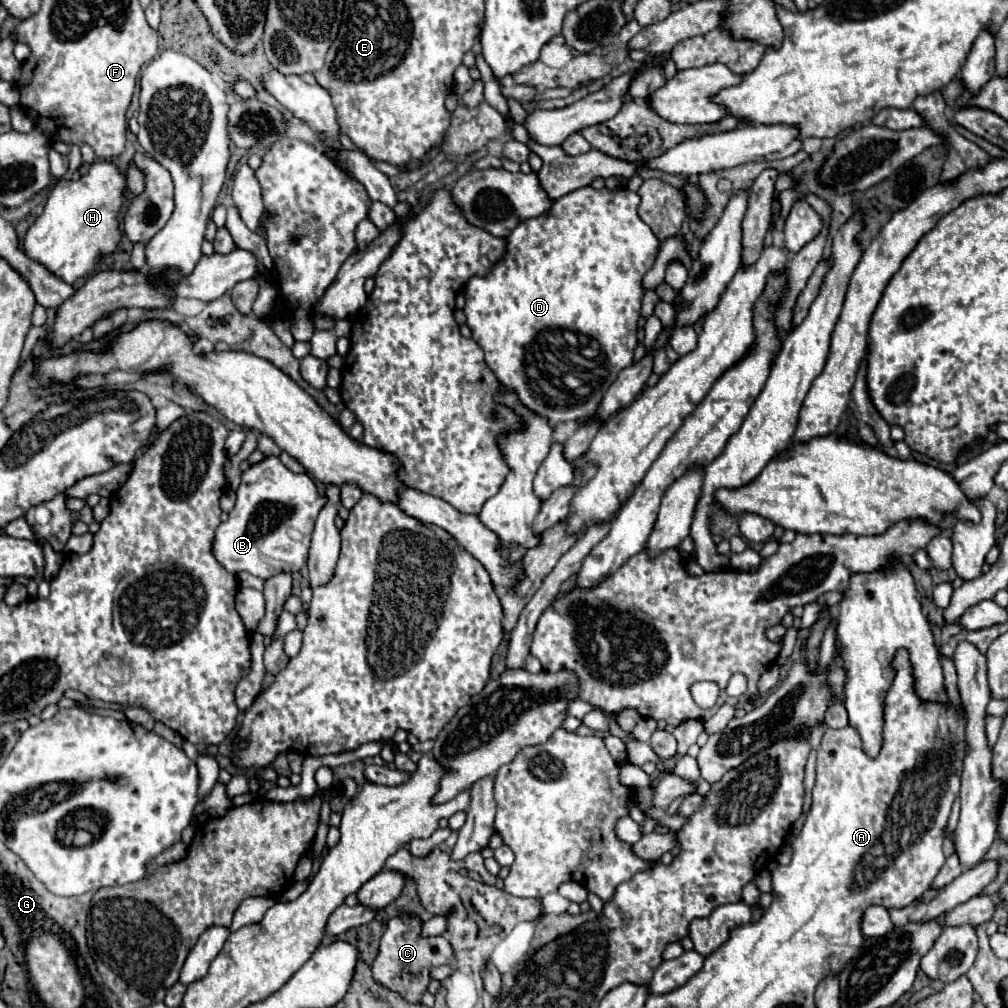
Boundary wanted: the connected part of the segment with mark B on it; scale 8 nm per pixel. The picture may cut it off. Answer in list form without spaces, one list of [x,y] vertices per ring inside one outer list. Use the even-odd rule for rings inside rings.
[[[265,457],[261,463],[251,465],[241,475],[235,507],[229,513],[229,519],[225,523],[221,523],[215,533],[213,553],[215,553],[217,561],[229,573],[247,571],[261,579],[269,579],[279,573],[289,573],[289,575],[297,573],[303,569],[303,565],[307,561],[313,525],[315,525],[319,511],[325,507],[325,503],[327,503],[327,497],[323,493],[319,493],[317,485],[313,483],[313,479],[307,473],[293,473],[279,461],[279,457]]]

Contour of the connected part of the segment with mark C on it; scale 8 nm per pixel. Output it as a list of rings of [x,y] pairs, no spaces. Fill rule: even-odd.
[[[409,913],[407,917],[403,915],[391,917],[381,937],[379,955],[373,963],[375,981],[391,987],[393,991],[399,991],[409,1003],[421,1003],[421,997],[431,983],[429,973],[433,967],[451,963],[451,943],[443,935],[423,937],[421,927],[423,927],[423,921],[415,913]]]

